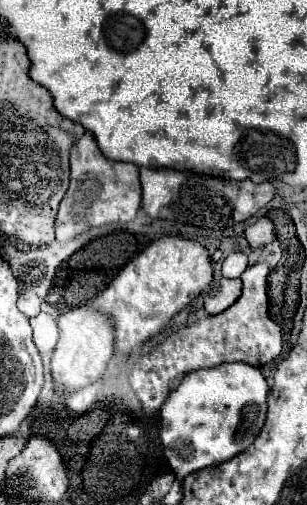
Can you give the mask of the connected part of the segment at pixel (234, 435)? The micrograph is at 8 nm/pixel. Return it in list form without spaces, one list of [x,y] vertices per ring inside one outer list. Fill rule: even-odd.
[[[234,362],[190,372],[160,408],[164,456],[178,480],[244,452],[266,422],[268,384],[259,367]]]

